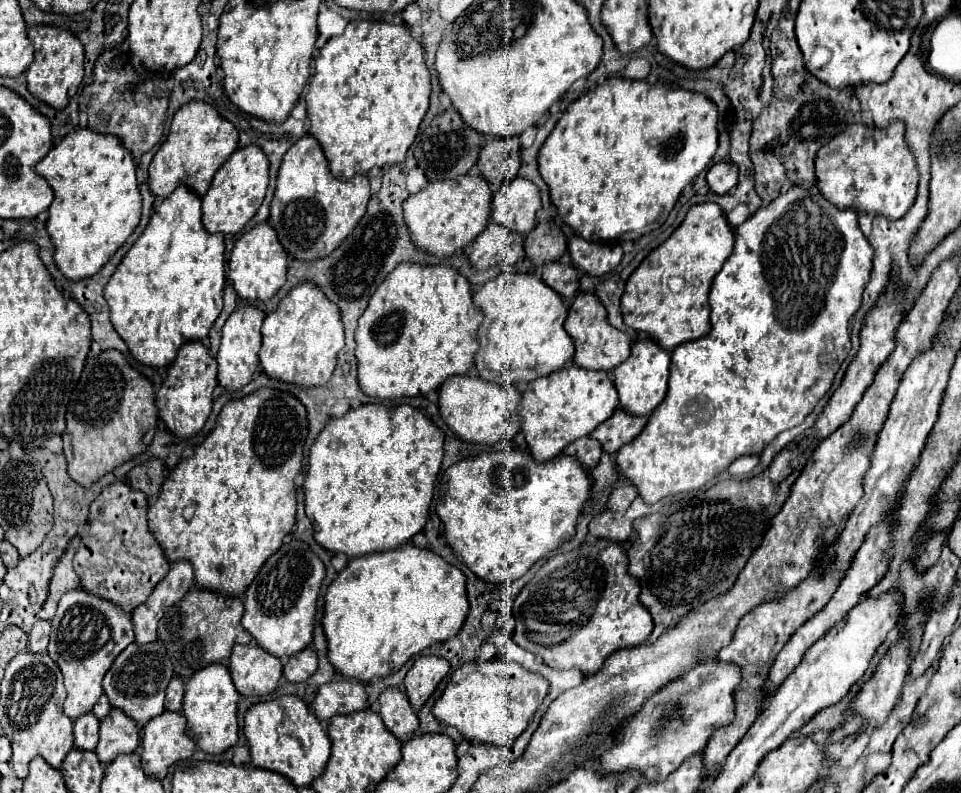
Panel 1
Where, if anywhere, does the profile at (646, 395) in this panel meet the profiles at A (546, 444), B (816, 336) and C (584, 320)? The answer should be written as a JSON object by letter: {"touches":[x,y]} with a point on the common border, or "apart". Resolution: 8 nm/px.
{"A":{"touches":[615,389]},"B":{"touches":[667,385]},"C":{"touches":[625,360]}}

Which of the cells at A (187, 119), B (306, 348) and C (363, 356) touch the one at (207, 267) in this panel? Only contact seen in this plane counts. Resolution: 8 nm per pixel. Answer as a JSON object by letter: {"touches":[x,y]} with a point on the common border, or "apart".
{"A":{"touches":[185,187]},"B":"apart","C":"apart"}

